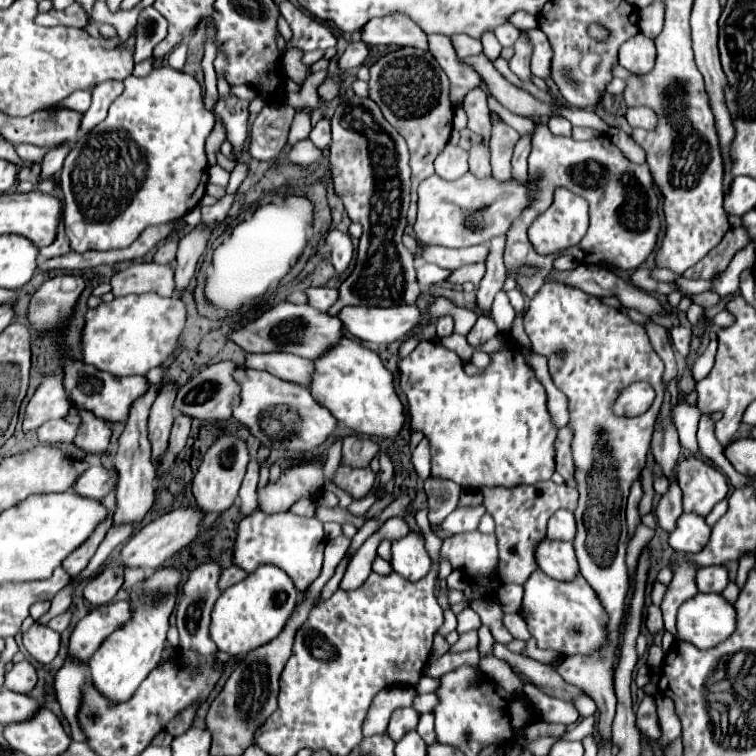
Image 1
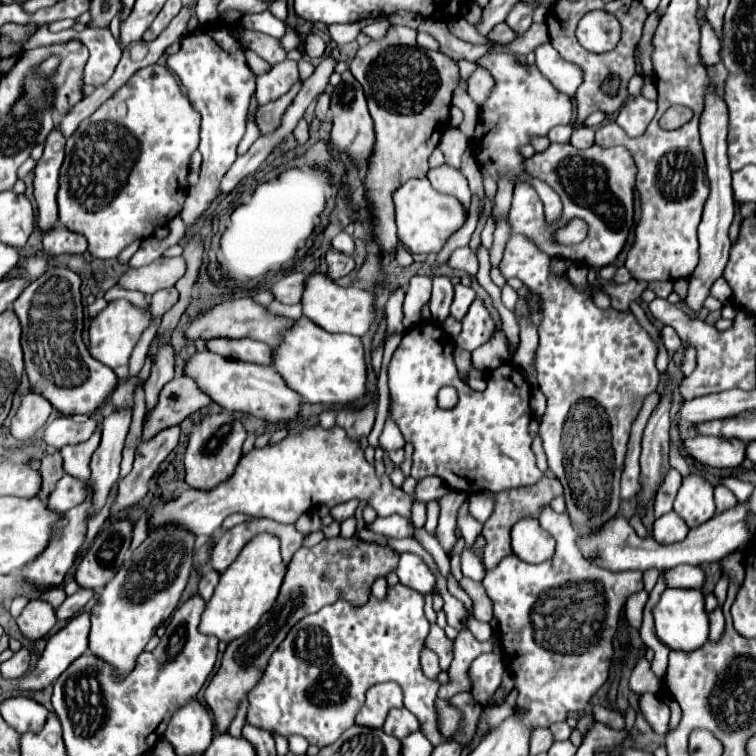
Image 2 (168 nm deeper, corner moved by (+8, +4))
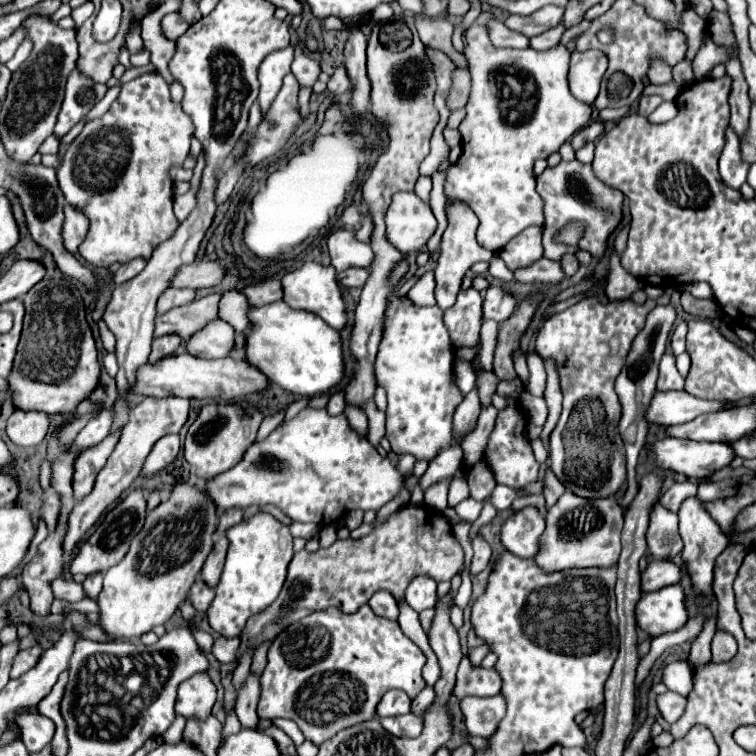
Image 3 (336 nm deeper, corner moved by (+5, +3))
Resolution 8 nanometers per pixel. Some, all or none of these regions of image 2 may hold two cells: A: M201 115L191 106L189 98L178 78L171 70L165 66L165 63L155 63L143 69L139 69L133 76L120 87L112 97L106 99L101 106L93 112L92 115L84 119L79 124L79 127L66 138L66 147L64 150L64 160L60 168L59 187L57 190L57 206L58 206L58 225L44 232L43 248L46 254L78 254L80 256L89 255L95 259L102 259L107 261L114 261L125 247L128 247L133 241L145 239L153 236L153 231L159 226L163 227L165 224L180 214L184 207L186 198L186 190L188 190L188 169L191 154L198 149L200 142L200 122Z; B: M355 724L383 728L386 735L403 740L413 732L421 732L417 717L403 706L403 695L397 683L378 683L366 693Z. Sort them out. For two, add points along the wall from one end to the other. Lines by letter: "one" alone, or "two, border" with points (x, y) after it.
A: two, border (59, 223), (84, 236), (87, 244), (87, 254)
B: two, border (402, 706), (394, 707), (388, 712), (381, 725), (382, 727)

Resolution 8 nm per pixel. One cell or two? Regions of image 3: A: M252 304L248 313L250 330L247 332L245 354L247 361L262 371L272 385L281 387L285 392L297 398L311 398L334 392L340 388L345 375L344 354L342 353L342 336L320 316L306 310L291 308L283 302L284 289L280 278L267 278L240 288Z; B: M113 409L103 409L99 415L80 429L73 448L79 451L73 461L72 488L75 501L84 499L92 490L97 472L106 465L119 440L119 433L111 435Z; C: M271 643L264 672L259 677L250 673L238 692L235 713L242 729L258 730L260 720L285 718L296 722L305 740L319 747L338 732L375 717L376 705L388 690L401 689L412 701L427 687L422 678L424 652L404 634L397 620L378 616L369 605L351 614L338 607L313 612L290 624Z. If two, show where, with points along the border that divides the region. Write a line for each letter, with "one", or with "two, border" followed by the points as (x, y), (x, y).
A: two, border (282, 300), (279, 299), (275, 302), (252, 307)
B: two, border (110, 435), (108, 434), (90, 447), (78, 450)
C: two, border (260, 676), (260, 690), (256, 704), (257, 716), (260, 719)

